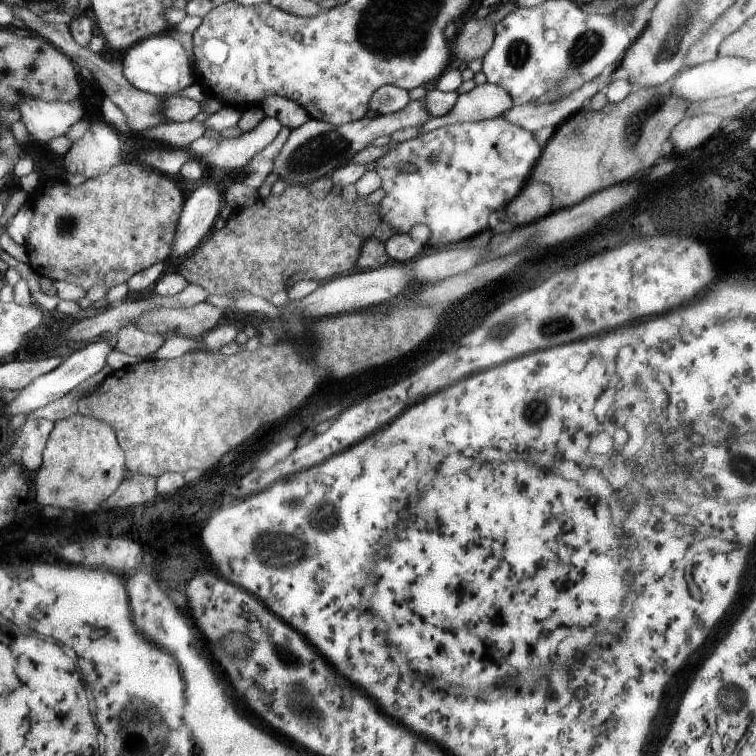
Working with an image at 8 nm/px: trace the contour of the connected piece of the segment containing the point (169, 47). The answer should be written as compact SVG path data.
M164 32L147 36L138 43L132 44L120 56L120 62L123 76L131 86L158 97L171 96L194 83L192 65L187 61L183 46L177 39Z

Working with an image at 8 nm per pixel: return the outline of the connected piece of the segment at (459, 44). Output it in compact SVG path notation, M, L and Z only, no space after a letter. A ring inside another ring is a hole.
M484 18L467 20L454 38L454 58L460 58L467 64L473 60L481 60L491 48L493 37L494 26L485 22Z

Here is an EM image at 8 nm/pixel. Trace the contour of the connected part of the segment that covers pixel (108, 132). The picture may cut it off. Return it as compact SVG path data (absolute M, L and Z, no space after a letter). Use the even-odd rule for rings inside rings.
M102 120L91 123L89 130L81 138L72 142L69 150L63 155L62 168L69 174L81 174L83 180L87 180L100 176L123 160L118 132Z

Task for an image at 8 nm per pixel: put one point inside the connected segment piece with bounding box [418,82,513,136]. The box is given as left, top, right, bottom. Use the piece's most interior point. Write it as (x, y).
(485, 101)

